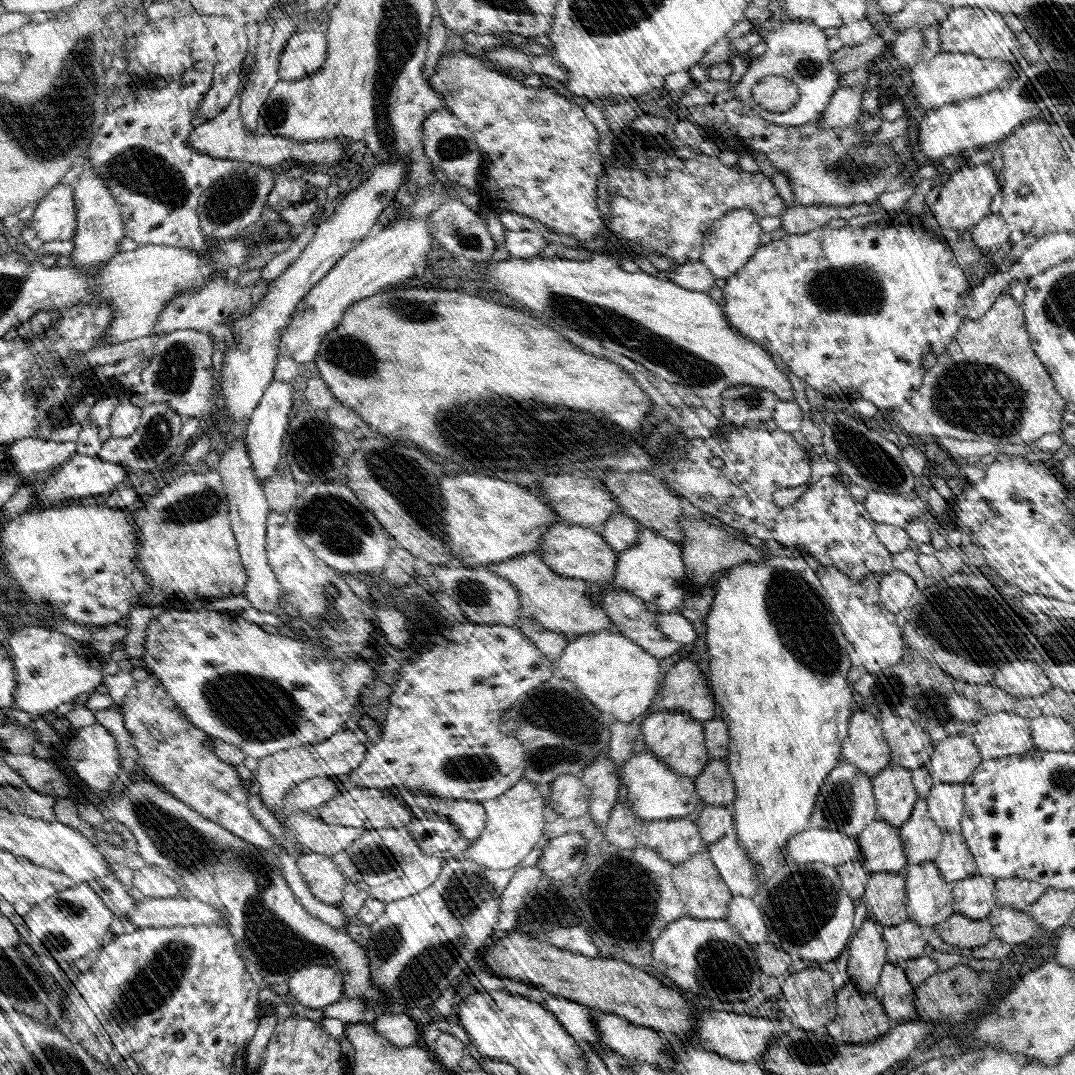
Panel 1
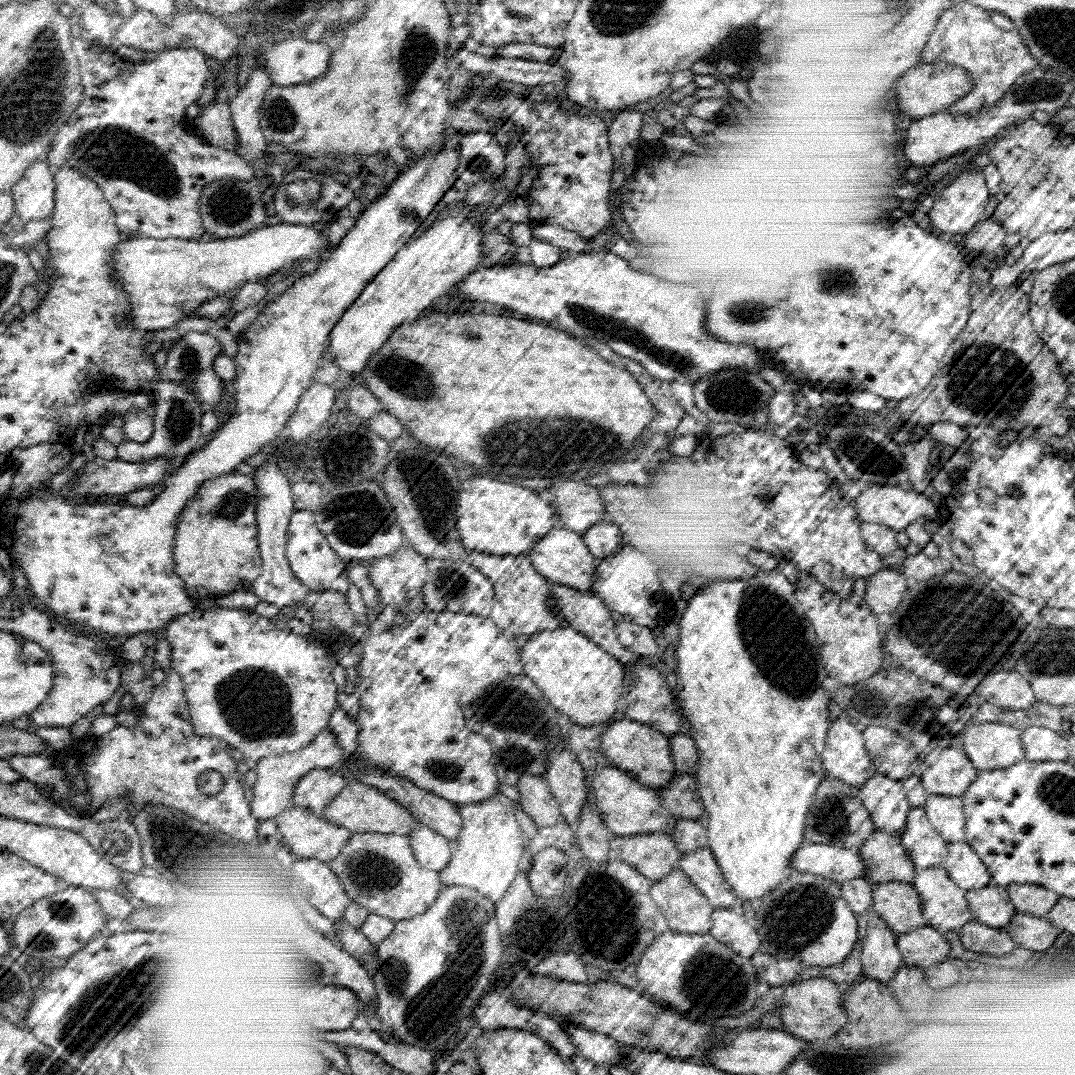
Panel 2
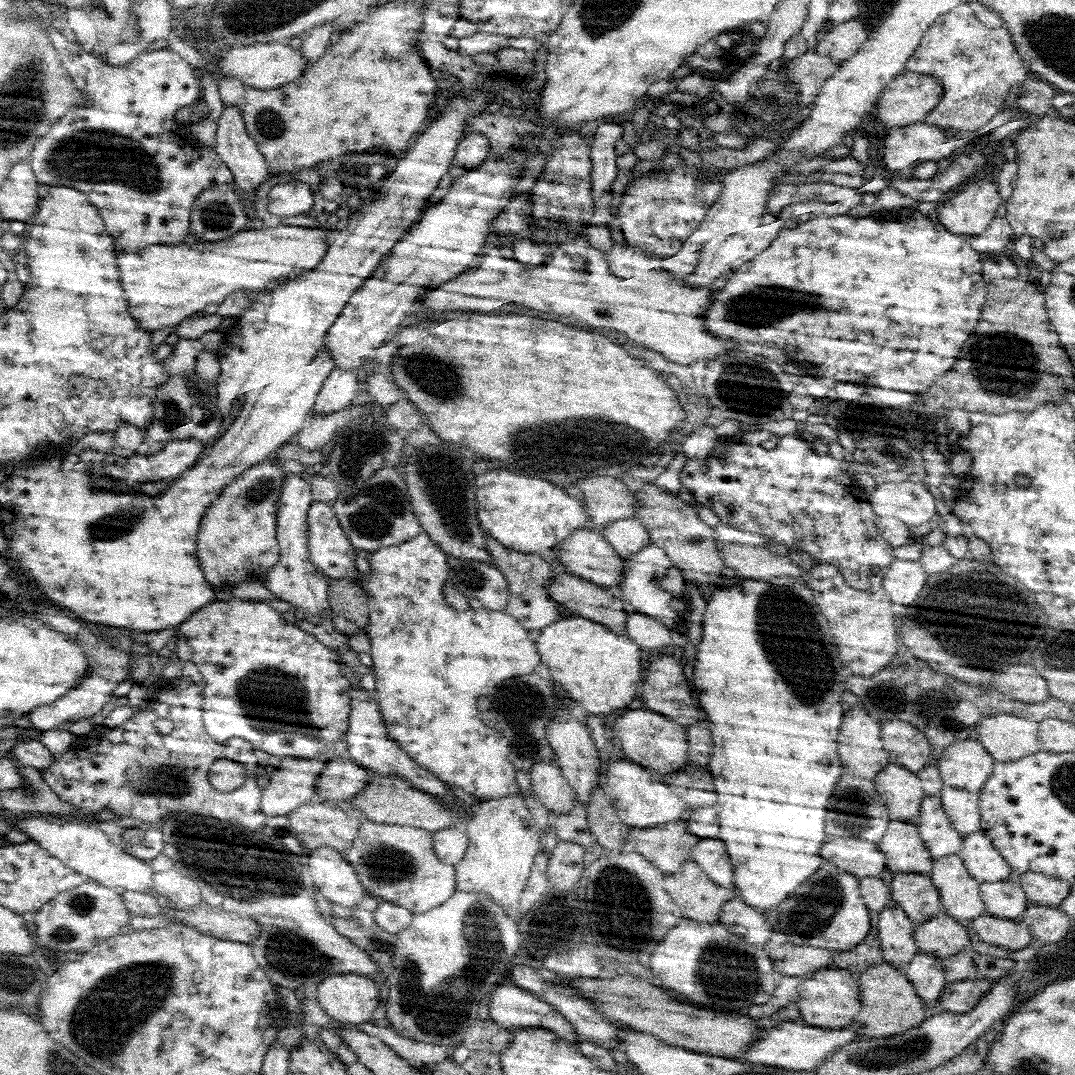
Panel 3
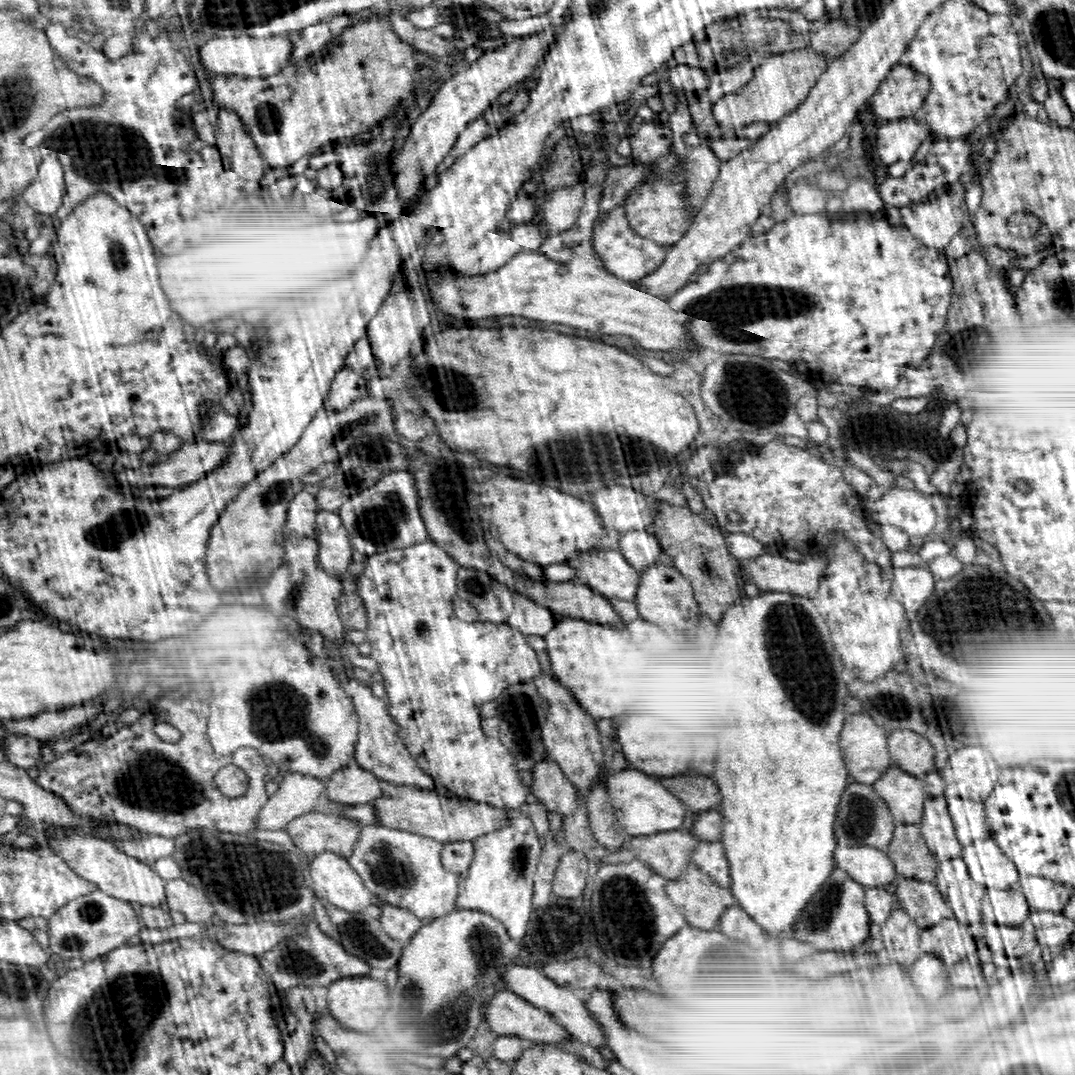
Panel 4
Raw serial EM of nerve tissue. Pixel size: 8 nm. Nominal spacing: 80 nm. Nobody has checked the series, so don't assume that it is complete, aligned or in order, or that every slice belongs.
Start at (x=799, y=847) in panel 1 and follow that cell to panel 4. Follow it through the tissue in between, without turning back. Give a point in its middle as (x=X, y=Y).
(x=873, y=867)

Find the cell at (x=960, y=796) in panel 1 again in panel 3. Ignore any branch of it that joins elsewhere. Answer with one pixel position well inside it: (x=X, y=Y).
(x=962, y=807)

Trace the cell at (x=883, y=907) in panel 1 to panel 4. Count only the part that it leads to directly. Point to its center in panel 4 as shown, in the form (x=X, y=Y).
(x=923, y=900)

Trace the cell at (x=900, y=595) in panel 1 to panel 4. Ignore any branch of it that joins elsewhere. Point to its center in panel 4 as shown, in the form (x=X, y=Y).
(x=912, y=587)

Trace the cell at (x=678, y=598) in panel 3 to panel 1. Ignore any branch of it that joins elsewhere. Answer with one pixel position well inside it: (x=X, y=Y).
(x=654, y=571)

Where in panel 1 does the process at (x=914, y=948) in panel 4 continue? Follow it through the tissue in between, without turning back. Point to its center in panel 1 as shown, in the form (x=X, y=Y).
(x=867, y=955)

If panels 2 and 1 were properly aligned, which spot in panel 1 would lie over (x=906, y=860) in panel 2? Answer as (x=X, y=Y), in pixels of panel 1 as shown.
(x=904, y=847)

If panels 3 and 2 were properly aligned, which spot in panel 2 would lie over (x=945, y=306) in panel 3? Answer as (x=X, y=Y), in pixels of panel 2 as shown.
(x=931, y=311)

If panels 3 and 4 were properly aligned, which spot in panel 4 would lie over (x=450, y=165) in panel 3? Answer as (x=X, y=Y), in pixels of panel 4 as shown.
(x=447, y=156)

